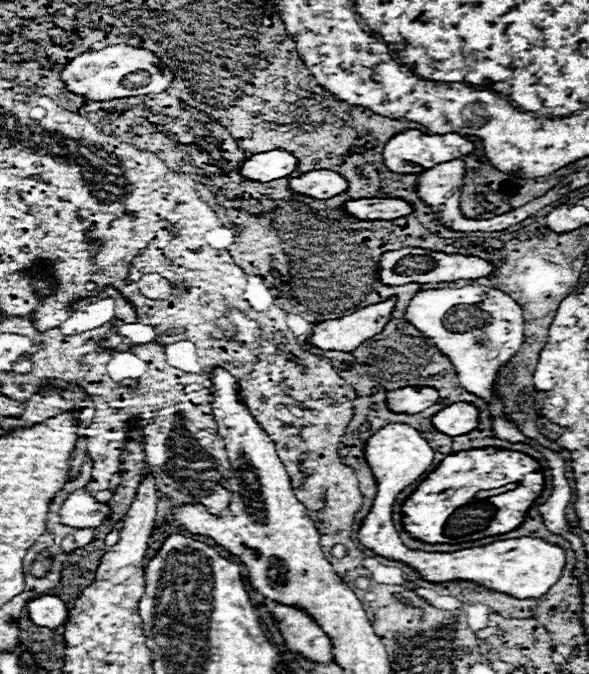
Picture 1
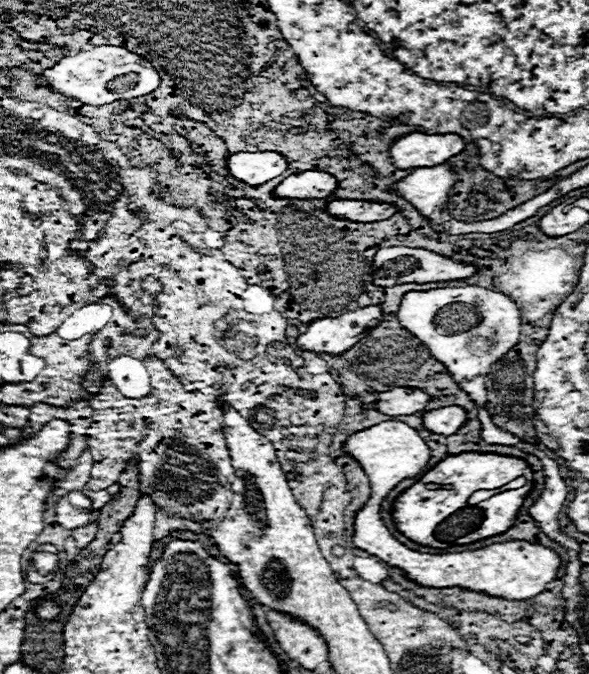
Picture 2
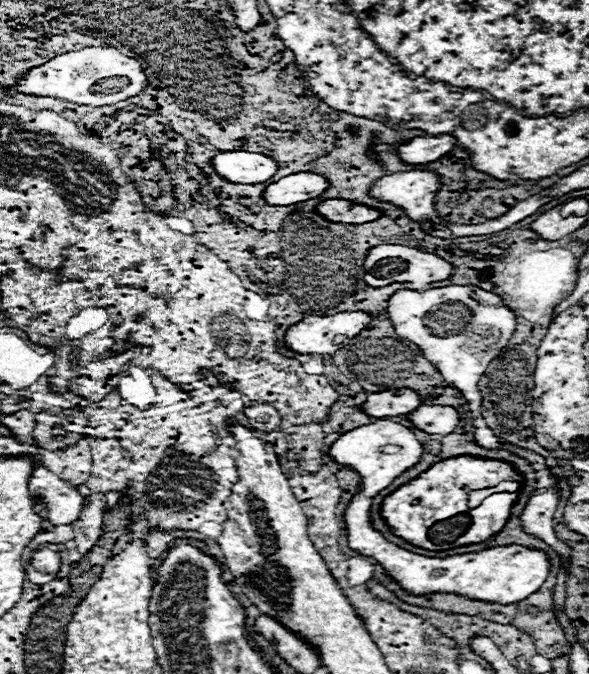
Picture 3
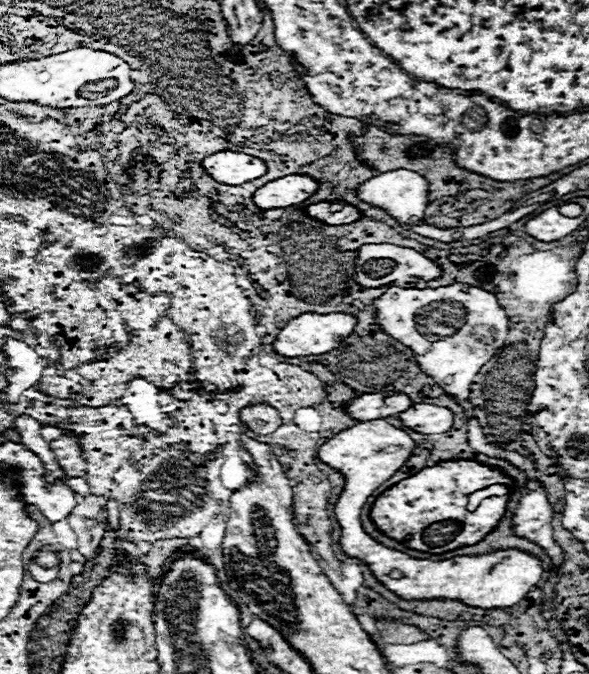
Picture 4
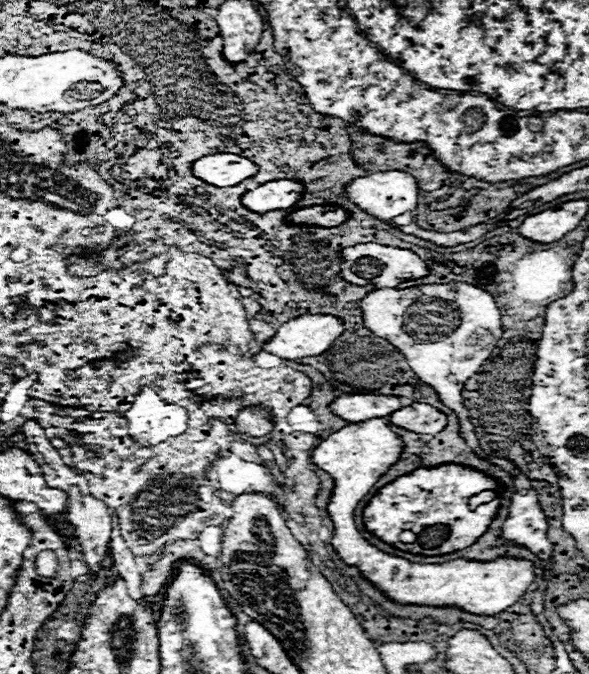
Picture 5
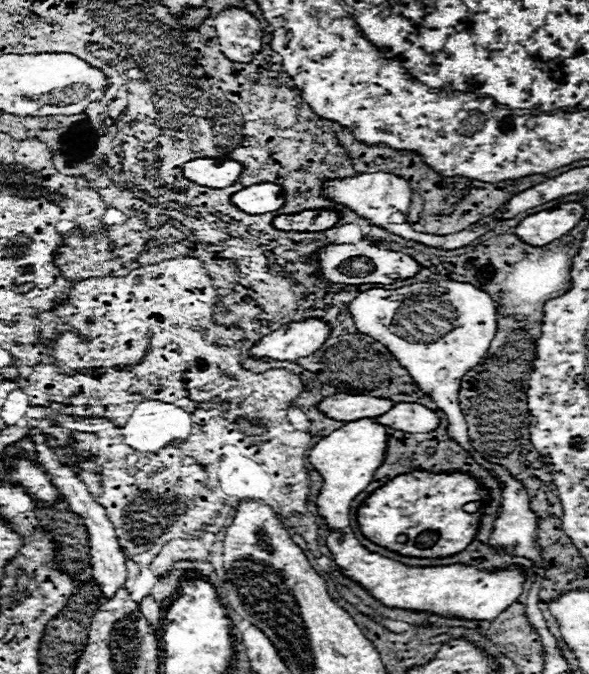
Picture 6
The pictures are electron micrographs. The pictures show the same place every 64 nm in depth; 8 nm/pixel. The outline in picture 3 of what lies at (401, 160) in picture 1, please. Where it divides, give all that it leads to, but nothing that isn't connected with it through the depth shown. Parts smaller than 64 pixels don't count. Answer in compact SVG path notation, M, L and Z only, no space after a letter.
M430 136L430 138L414 138L408 144L398 148L398 156L406 164L428 164L444 156L456 146L456 138L452 136Z

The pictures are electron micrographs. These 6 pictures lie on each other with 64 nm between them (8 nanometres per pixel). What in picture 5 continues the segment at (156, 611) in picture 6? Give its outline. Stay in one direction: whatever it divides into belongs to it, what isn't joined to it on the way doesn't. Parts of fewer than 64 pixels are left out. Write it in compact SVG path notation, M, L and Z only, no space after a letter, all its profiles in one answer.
M119 528L112 531L112 555L114 559L113 574L118 574L127 585L128 593L132 598L142 599L140 586L142 584L141 574L138 572L135 558L126 546Z

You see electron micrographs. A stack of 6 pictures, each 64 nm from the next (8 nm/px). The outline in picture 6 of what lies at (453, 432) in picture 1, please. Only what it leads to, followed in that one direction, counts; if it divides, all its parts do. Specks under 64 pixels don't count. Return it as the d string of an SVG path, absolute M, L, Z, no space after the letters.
M394 404L388 412L376 416L374 420L386 428L410 434L432 432L440 424L438 414L430 408L424 408L422 404Z

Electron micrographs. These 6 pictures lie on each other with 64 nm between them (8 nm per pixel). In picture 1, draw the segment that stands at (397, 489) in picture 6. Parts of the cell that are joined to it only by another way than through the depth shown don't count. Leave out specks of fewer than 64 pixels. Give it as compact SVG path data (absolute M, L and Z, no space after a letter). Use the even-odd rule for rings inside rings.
M480 448L476 452L450 454L436 466L434 472L430 472L418 484L418 488L408 496L408 500L404 500L404 504L402 504L402 526L412 538L428 542L428 544L458 544L458 542L480 540L480 538L486 538L486 536L506 534L506 532L518 528L524 522L526 510L540 496L542 488L544 488L544 478L540 474L540 464L534 458L530 458L522 452L512 452L512 450L500 452L498 448L492 448L492 450ZM518 480L522 484L516 486L514 490L508 490L504 494L492 496L492 498L482 500L482 502L472 502L472 498L480 490L488 490L490 486L504 486L504 484L518 482Z

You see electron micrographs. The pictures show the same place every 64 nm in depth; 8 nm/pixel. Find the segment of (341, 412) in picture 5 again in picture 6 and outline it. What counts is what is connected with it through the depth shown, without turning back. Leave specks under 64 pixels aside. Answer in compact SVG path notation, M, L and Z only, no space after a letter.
M334 394L320 400L316 408L326 418L352 422L360 418L382 416L384 412L388 412L388 408L392 408L392 400L386 398L376 400L374 396L364 396L364 394Z

